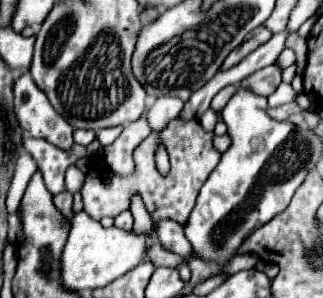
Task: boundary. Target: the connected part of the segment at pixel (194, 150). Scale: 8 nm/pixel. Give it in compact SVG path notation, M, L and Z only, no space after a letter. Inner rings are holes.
M180 117L172 119L162 131L154 131L150 133L136 149L134 149L134 173L130 175L118 175L112 173L102 159L98 159L96 163L90 163L92 169L96 171L96 175L92 177L90 173L86 175L86 181L82 185L82 203L84 203L84 211L100 221L102 217L116 217L120 215L120 211L130 209L130 199L132 195L140 195L142 203L146 207L146 211L150 213L152 221L158 223L162 219L172 219L180 225L184 225L188 221L188 215L192 213L192 207L196 205L196 195L200 193L200 187L204 185L204 181L208 179L208 175L216 169L216 163L220 163L220 151L214 149L212 145L214 133L208 133L200 127L198 119L192 121L182 121ZM158 145L164 145L170 157L170 171L168 175L162 175L156 167L154 161L154 153L158 149ZM110 173L110 185L104 185L104 175Z

